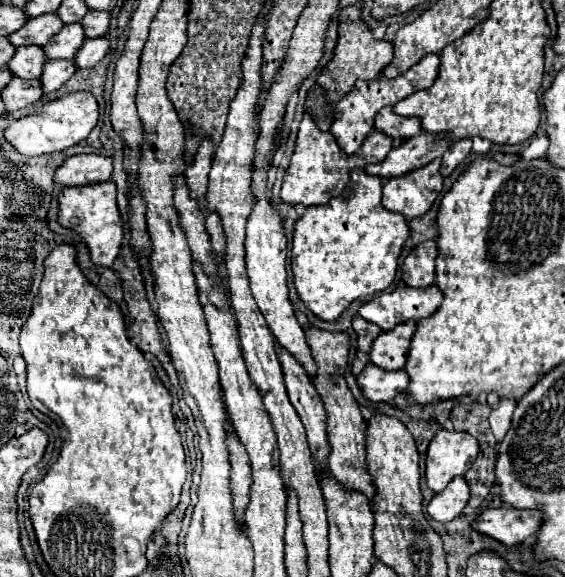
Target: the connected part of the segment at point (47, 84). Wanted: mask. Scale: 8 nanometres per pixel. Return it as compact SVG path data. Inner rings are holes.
M48 60L40 74L40 88L44 90L44 94L50 94L58 90L74 72L76 66L72 60Z

